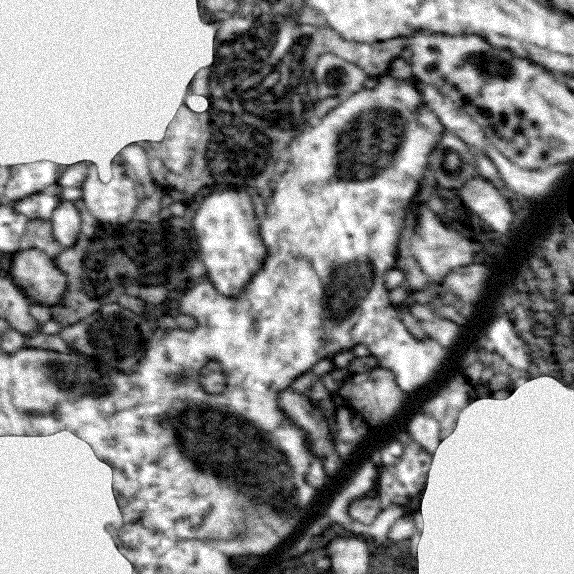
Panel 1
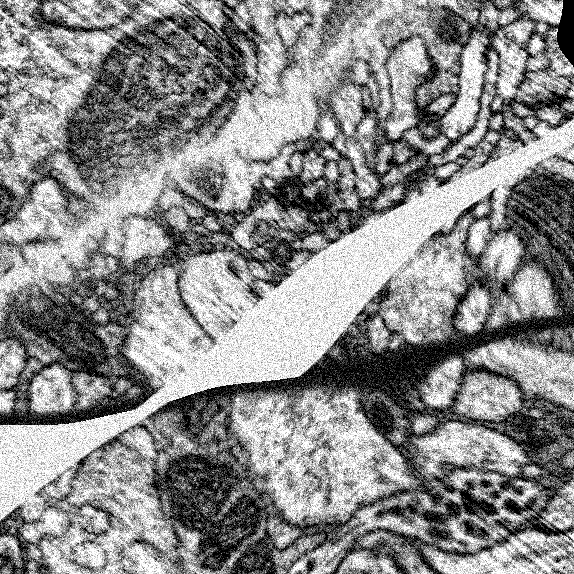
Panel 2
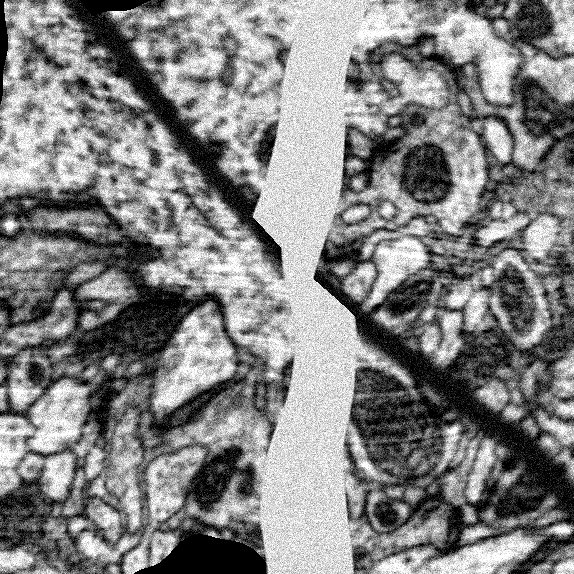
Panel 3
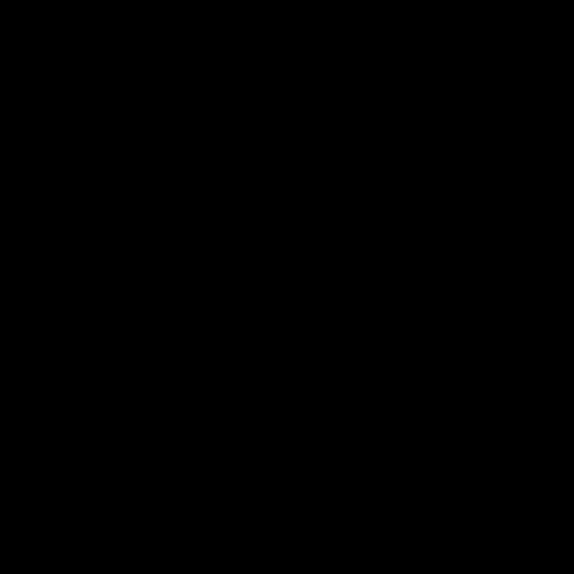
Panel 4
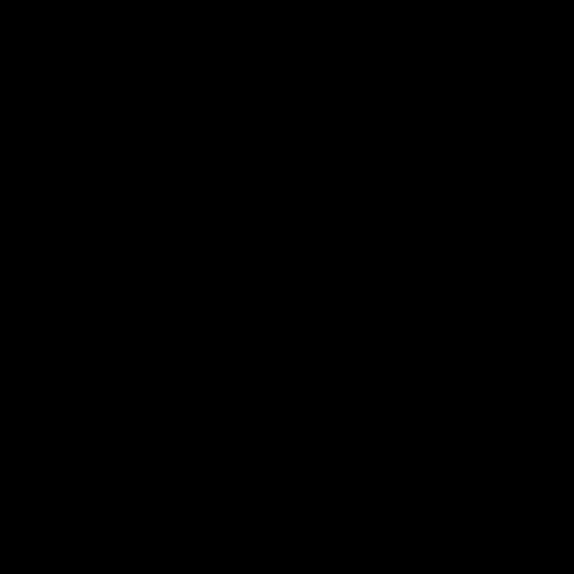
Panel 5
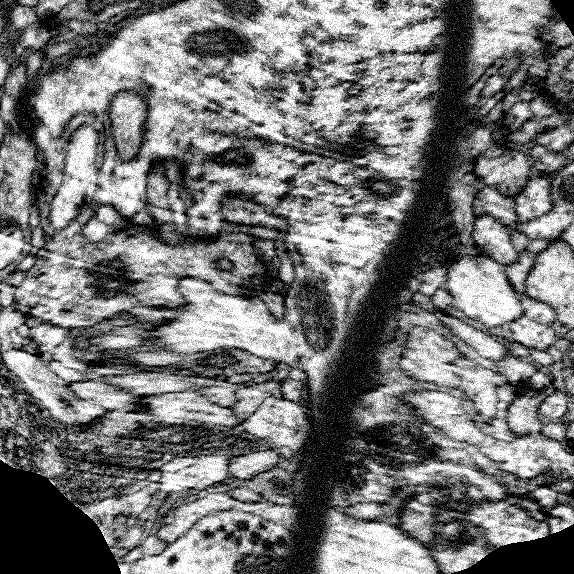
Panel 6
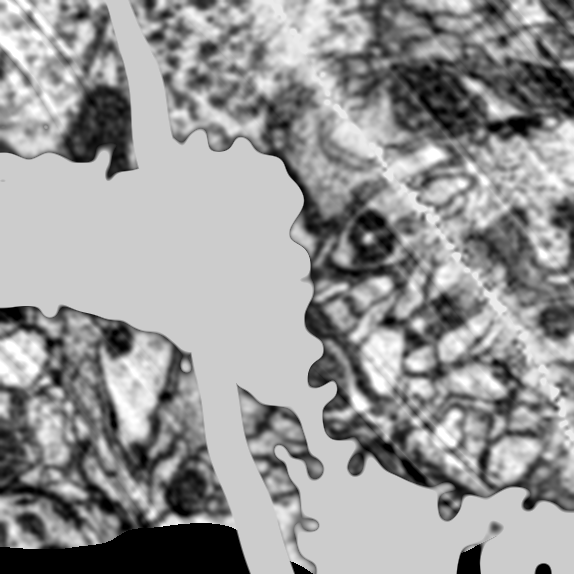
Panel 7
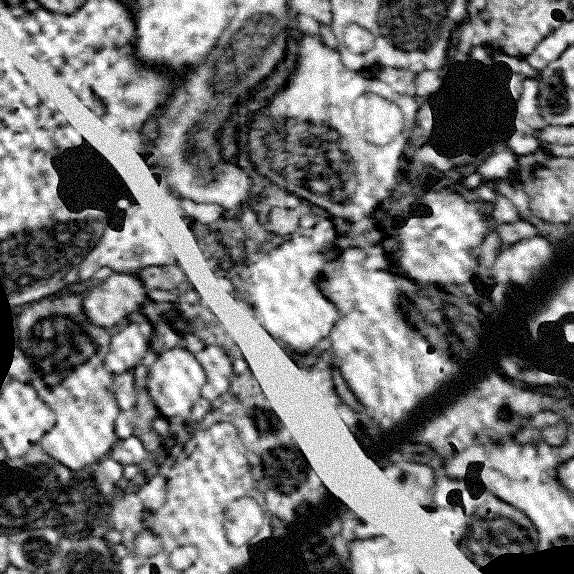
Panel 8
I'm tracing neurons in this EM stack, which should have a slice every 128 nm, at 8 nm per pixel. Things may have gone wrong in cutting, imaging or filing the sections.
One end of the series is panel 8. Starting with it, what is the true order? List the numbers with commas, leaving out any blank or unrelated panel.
8, 2, 1, 6, 3, 7

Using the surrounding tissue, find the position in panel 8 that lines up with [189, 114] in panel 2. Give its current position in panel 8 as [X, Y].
[284, 107]

